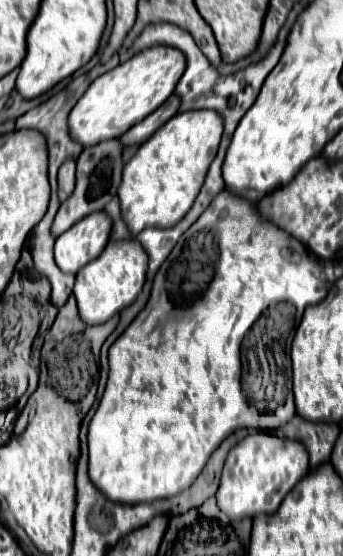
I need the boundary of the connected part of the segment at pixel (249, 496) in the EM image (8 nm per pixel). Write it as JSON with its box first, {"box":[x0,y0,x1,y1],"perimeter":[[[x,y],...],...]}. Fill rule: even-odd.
{"box":[217,432,309,518],"perimeter":[[[267,432],[245,436],[237,446],[231,448],[221,486],[217,490],[217,504],[227,516],[243,518],[255,514],[273,514],[283,502],[285,494],[309,472],[309,456],[299,440],[279,438]]]}

